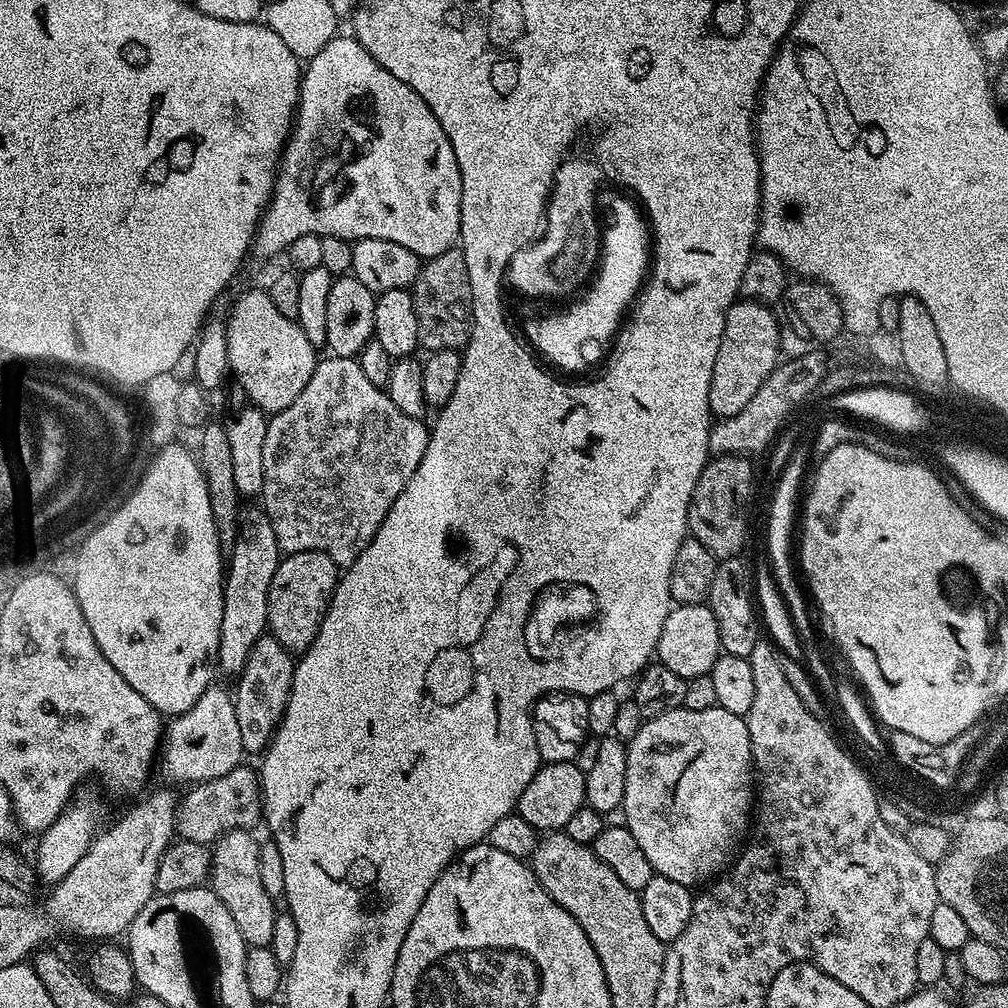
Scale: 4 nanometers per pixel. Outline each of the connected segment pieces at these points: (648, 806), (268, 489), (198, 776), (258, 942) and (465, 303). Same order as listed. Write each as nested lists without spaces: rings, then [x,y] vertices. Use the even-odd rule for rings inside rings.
[[[681,706],[670,710],[666,714],[658,714],[645,719],[643,726],[638,730],[638,734],[634,734],[634,738],[627,741],[626,747],[628,749],[628,757],[626,758],[626,794],[622,805],[622,813],[624,812],[622,820],[630,830],[630,834],[634,834],[634,839],[638,841],[638,846],[642,846],[642,850],[646,853],[646,858],[650,858],[650,866],[653,873],[657,876],[670,878],[670,882],[678,882],[689,886],[697,886],[696,884],[700,883],[700,885],[703,885],[705,882],[711,881],[717,874],[723,873],[729,867],[734,853],[741,847],[742,841],[750,828],[750,817],[754,812],[754,765],[747,719],[738,714],[730,714],[730,710],[722,710],[718,706],[710,710],[690,710]]]
[[[329,355],[327,359],[321,359],[317,363],[314,374],[310,378],[310,382],[306,382],[302,394],[298,394],[298,398],[294,398],[294,402],[290,402],[290,406],[286,406],[286,410],[275,413],[268,421],[266,443],[262,446],[262,470],[264,471],[262,507],[264,513],[270,518],[270,526],[274,526],[274,538],[278,538],[281,553],[321,552],[330,557],[337,566],[347,566],[357,560],[362,554],[362,550],[366,550],[366,546],[370,546],[370,542],[374,538],[374,534],[378,534],[390,506],[394,506],[398,494],[402,494],[402,490],[406,490],[406,482],[410,482],[414,470],[418,470],[418,462],[422,462],[422,454],[426,454],[430,428],[427,423],[424,425],[423,419],[415,420],[410,418],[410,414],[402,414],[402,410],[398,410],[398,406],[394,406],[394,402],[390,402],[387,391],[374,386],[374,382],[370,382],[370,378],[366,378],[366,374],[362,374],[359,359],[333,355]]]
[[[213,682],[191,710],[167,721],[162,732],[158,772],[169,780],[165,780],[169,785],[176,786],[181,780],[184,786],[195,786],[230,774],[230,770],[241,767],[243,760],[240,759],[245,756],[233,693],[229,689],[227,692],[219,682]]]
[[[239,828],[226,832],[215,841],[212,853],[212,870],[210,888],[217,898],[230,910],[230,918],[234,918],[234,926],[242,934],[245,945],[253,948],[267,948],[270,934],[274,934],[275,908],[273,896],[266,894],[258,875],[258,850],[260,844],[252,837],[251,831]]]
[[[453,246],[442,254],[427,257],[410,291],[418,314],[420,348],[428,348],[429,353],[463,349],[472,335],[473,325],[470,274],[463,251]]]

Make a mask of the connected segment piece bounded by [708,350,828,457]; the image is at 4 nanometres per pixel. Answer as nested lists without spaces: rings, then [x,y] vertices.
[[[817,350],[810,354],[802,354],[777,363],[776,369],[758,386],[758,394],[738,410],[736,416],[717,419],[710,430],[708,451],[713,457],[727,457],[729,454],[745,454],[744,452],[760,452],[776,440],[778,433],[785,427],[787,416],[807,398],[819,389],[828,363],[824,360],[825,353]]]

